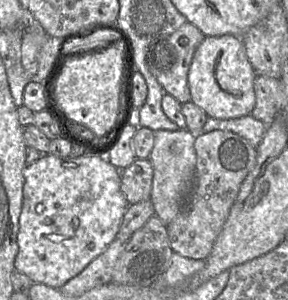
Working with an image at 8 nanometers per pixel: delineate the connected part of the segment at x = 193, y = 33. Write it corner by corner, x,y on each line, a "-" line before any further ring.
186,22
164,39
152,43
146,54
146,64
164,92
184,104
191,100
188,87
188,72
194,53
205,35
193,24

